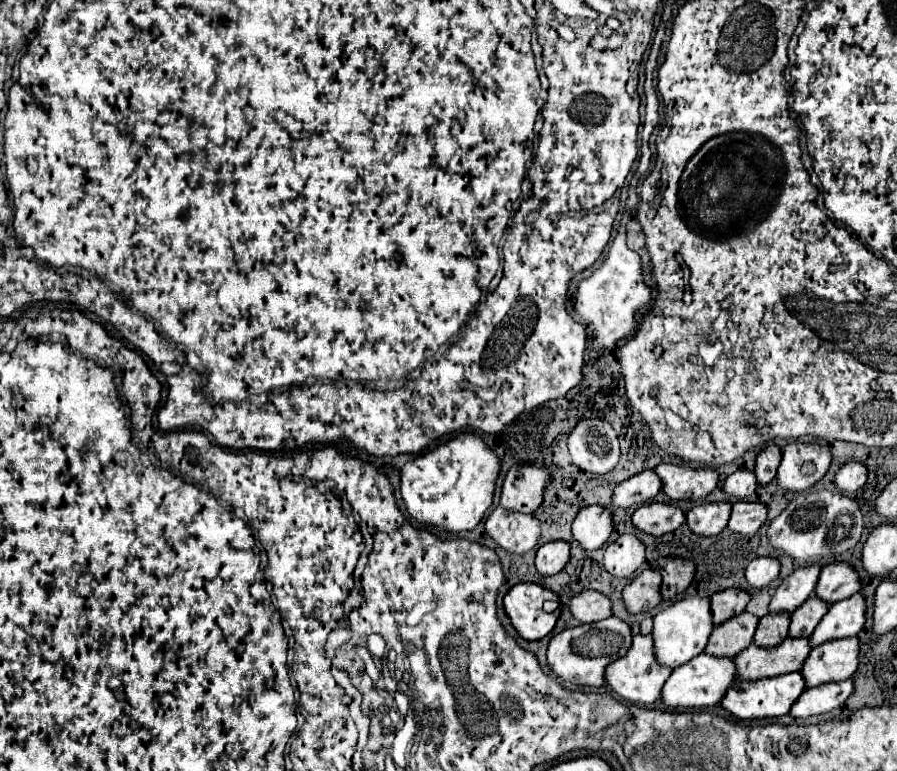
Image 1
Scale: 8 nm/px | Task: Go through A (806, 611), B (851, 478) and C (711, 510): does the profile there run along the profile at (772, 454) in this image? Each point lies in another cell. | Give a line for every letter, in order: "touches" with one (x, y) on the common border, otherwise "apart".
A: apart
B: apart
C: apart

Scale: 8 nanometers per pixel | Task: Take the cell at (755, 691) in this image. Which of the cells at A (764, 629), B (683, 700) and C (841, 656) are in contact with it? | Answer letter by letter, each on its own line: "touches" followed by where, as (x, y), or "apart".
A: apart
B: touches (726, 691)
C: touches (803, 678)

